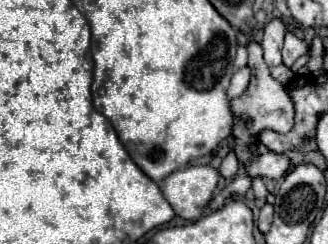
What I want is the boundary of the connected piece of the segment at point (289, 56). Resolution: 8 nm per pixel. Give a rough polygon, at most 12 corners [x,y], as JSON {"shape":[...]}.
{"shape":[[287,32],[283,64],[291,66],[309,50],[307,40]]}

